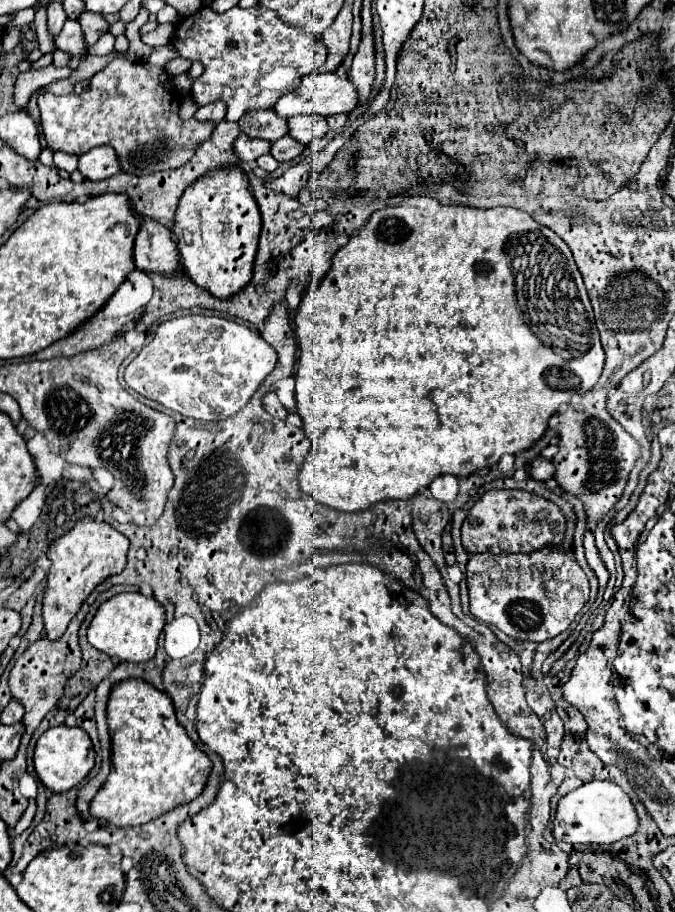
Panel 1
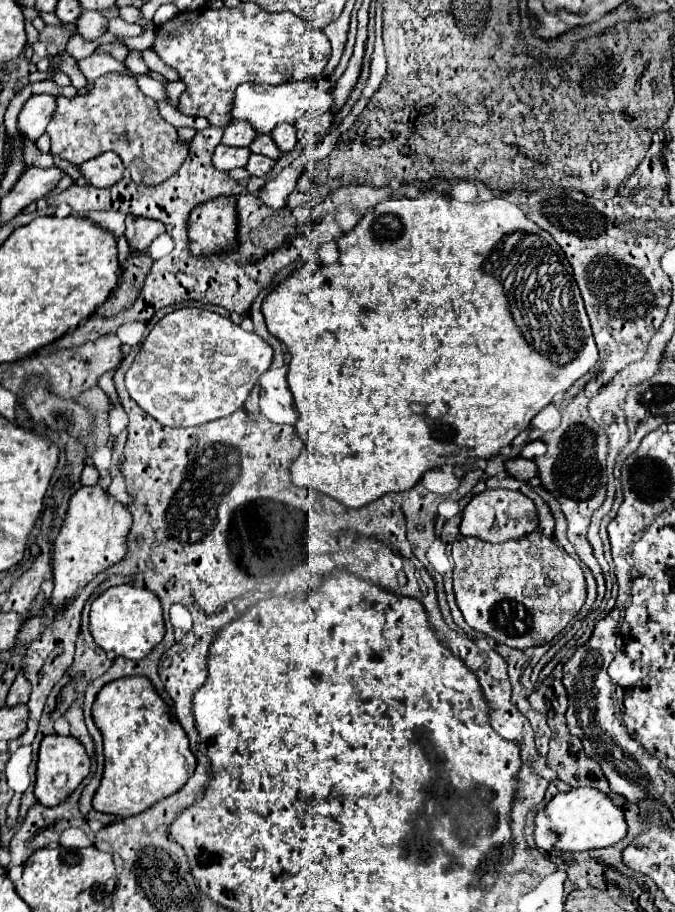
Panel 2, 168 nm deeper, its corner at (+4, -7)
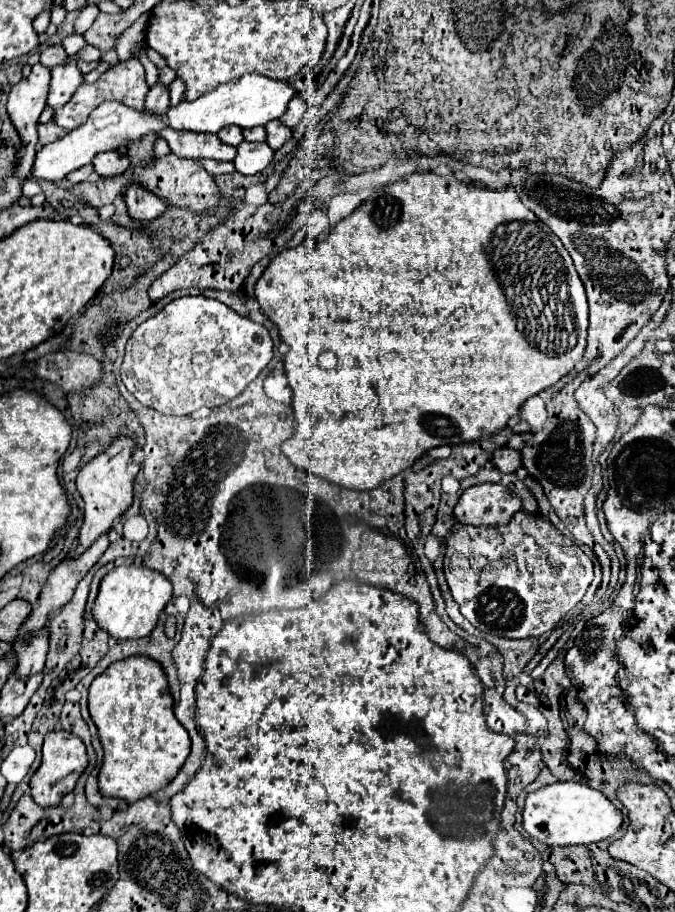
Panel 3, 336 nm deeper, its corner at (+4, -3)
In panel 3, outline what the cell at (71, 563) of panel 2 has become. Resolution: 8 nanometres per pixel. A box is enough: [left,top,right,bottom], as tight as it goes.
[74,438,138,558]

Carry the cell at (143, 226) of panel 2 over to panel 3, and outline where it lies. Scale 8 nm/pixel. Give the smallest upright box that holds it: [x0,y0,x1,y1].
[126,184,166,222]

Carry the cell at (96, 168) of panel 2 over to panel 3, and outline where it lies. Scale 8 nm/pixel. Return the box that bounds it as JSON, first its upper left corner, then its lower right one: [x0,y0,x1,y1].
[94,150,130,178]

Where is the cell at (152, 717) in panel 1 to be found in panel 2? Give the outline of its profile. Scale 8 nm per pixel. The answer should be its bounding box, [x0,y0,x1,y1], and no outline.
[92,676,196,818]

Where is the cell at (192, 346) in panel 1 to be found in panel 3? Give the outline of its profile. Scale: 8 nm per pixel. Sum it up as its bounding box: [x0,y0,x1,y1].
[122,296,272,416]

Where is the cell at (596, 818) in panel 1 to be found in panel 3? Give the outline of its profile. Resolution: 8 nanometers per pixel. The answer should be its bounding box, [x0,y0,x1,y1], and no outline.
[524,782,622,846]

